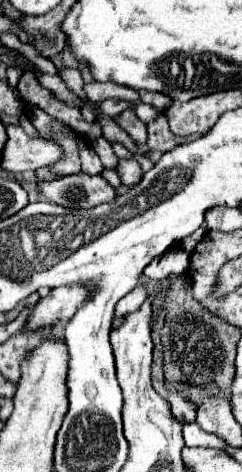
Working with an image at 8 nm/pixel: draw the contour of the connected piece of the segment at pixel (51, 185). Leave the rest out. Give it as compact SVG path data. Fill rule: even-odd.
M65 175L51 181L37 181L37 189L51 203L69 209L89 209L99 203L109 203L115 197L115 189L101 175Z

